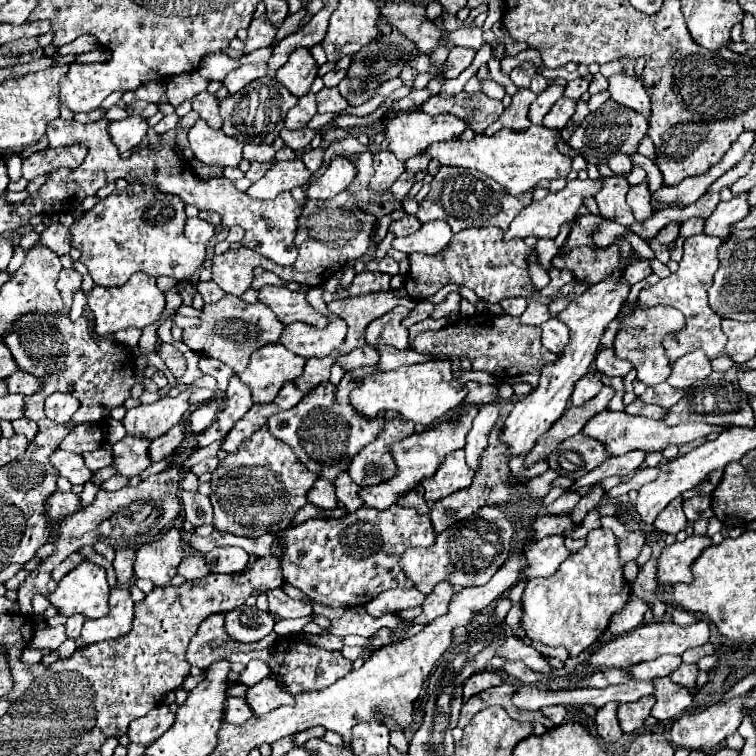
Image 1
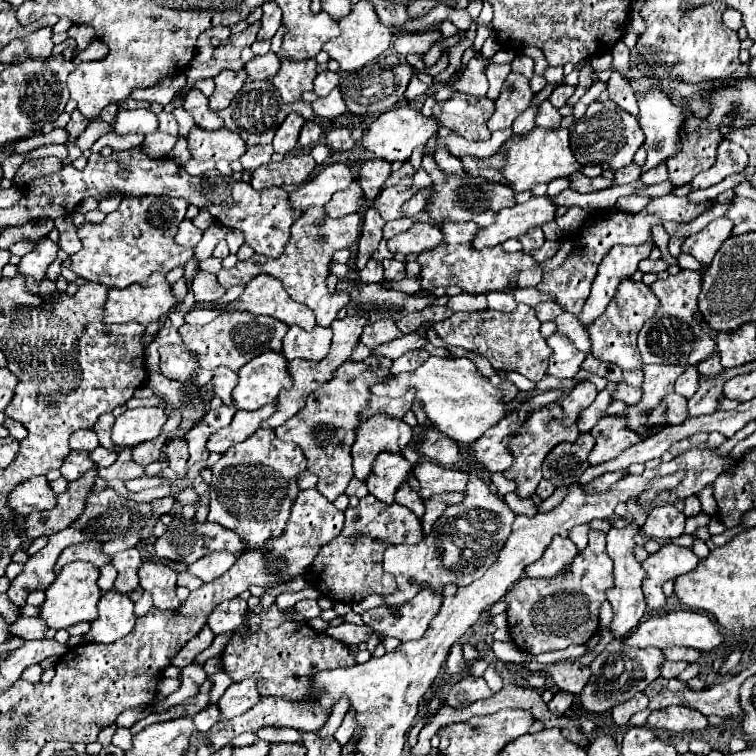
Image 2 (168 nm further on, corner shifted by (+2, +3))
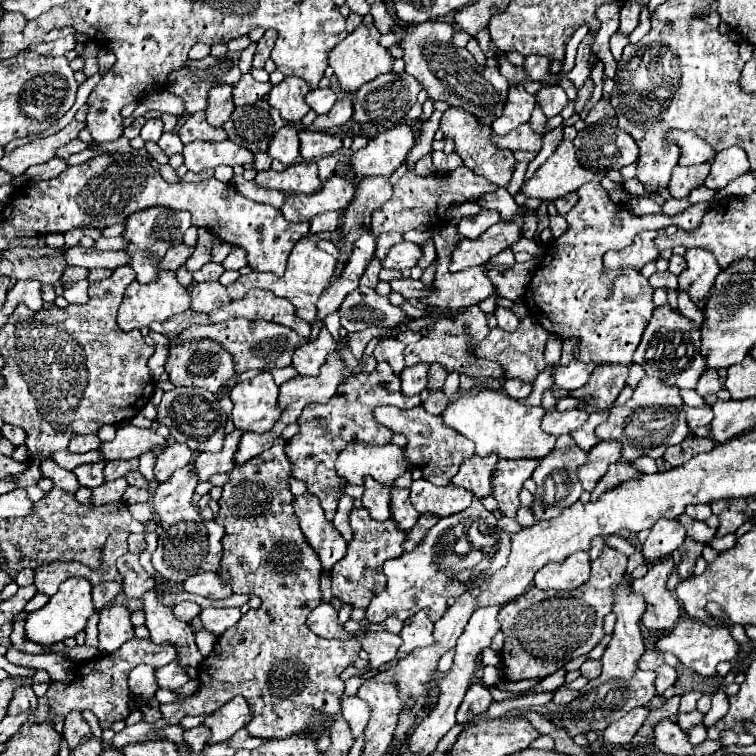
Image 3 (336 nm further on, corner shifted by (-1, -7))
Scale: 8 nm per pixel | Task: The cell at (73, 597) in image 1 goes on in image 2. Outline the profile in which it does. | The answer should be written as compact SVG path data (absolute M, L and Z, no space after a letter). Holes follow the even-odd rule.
M79 561L79 563L65 565L61 569L61 573L57 575L57 579L45 591L47 599L41 605L41 619L45 619L45 623L55 629L67 629L79 621L89 621L89 623L95 621L95 617L99 615L97 603L101 597L101 589L97 585L97 579L99 579L99 569L91 563Z

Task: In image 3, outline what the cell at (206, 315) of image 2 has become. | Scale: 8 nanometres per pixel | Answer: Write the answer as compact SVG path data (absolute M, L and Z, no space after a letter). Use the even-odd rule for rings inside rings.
M252 289L242 299L232 299L226 307L209 314L212 324L244 317L244 319L262 319L272 321L284 327L294 329L302 337L310 337L310 325L296 317L294 305L282 297L276 297L272 291Z

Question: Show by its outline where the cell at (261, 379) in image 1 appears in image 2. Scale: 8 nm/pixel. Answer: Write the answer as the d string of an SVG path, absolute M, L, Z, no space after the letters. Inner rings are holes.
M261 353L239 369L239 383L233 389L237 409L257 411L277 399L281 389L291 387L287 359L281 353Z

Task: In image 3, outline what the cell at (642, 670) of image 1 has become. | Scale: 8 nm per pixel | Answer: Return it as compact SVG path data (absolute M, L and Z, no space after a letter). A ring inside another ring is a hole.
M624 575L624 581L618 585L618 591L614 591L614 613L618 615L616 627L614 627L614 635L612 641L608 643L608 649L602 657L604 669L600 673L600 677L588 681L588 685L584 689L580 689L580 695L568 703L556 709L554 717L562 721L562 727L566 729L566 733L570 733L572 737L576 735L586 735L590 731L604 731L610 723L618 721L620 717L624 717L628 711L632 711L634 707L646 705L650 703L650 699L656 695L654 691L654 679L656 673L654 671L640 671L638 669L638 659L642 657L644 643L642 643L642 635L640 635L640 615L646 609L646 603L642 599L642 595L636 595L626 583L630 583L632 577Z

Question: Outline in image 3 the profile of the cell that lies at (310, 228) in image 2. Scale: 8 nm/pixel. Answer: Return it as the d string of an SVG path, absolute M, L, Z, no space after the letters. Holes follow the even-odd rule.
M338 231L324 233L324 235L312 235L310 233L300 243L296 243L296 247L292 249L292 255L288 259L288 267L286 267L286 273L282 277L276 277L274 273L256 273L256 271L254 273L248 273L248 275L242 275L234 283L228 285L228 295L232 299L242 299L242 295L246 295L246 291L250 291L254 287L268 289L274 295L288 299L296 307L296 315L300 319L304 319L308 323L314 323L316 321L316 301L320 299L322 291L326 291L326 287L330 285L330 279L332 279L334 267L336 267L336 259L330 253L318 249L318 241L340 243L340 235L338 235Z

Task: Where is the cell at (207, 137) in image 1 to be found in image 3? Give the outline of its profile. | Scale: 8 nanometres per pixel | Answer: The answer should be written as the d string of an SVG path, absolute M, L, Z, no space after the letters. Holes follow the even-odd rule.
M230 139L220 143L194 141L184 147L182 155L184 155L184 165L192 173L200 173L204 169L218 167L218 165L234 167L234 165L248 165L254 161L254 155L246 147L236 145Z

